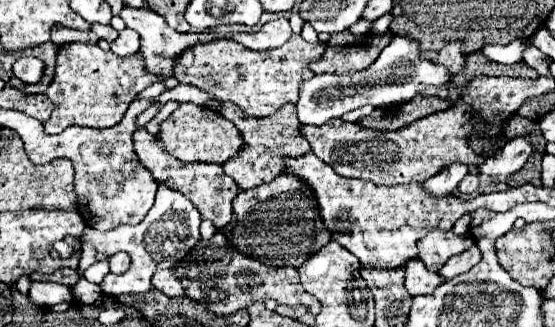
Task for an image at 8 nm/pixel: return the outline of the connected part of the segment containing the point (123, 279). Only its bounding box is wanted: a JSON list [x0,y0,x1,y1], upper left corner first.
[83,185,201,297]

